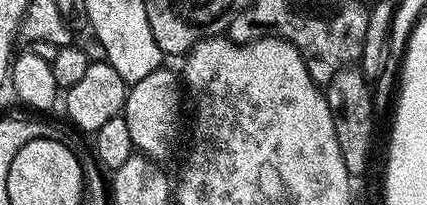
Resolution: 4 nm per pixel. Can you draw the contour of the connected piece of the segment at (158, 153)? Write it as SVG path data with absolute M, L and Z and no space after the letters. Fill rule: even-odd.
M158 69L155 73L147 73L143 81L132 84L125 92L124 116L127 121L127 129L131 133L131 141L134 148L140 154L146 155L148 159L162 161L173 151L173 146L177 143L177 134L181 131L181 95L183 99L183 83L166 69Z

